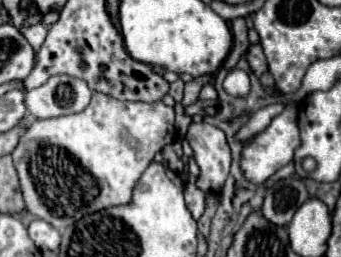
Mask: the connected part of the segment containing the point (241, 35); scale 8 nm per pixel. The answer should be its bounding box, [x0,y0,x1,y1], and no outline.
[224,17,250,69]

